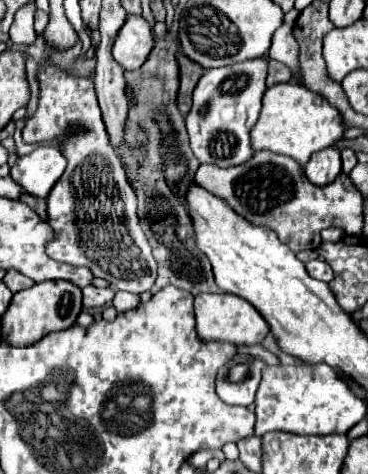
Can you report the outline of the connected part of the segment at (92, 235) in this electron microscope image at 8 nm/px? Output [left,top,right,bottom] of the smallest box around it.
[23,61,157,291]

